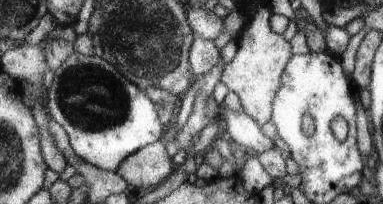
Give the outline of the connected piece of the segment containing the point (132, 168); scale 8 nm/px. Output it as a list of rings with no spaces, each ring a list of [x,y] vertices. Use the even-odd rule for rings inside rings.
[[[161,140],[129,156],[117,172],[135,188],[155,188],[173,174],[177,168],[173,161]]]

